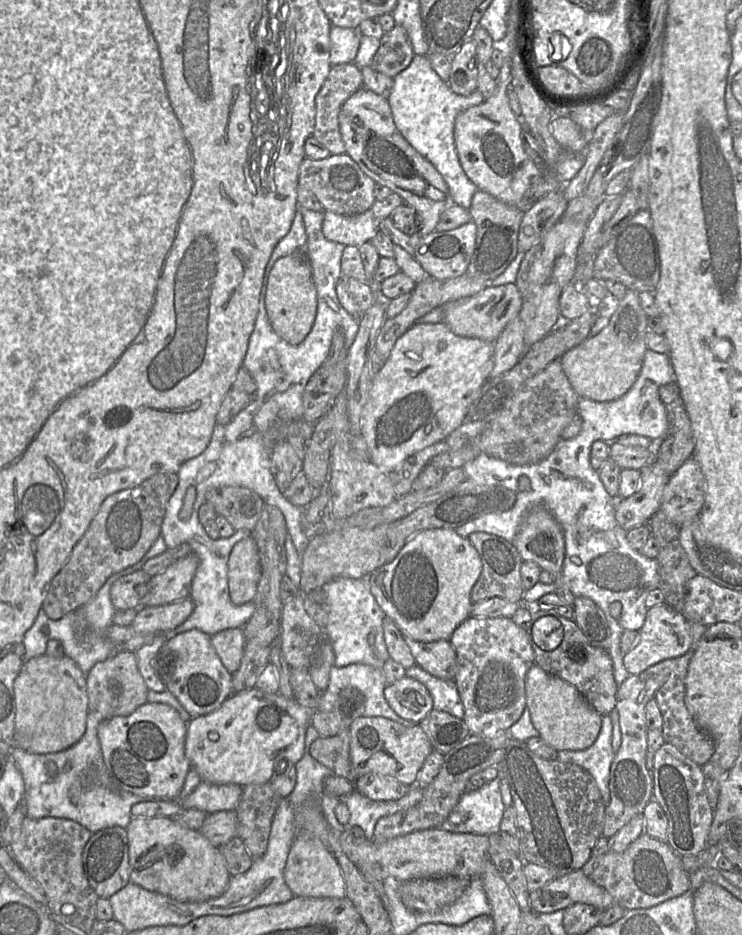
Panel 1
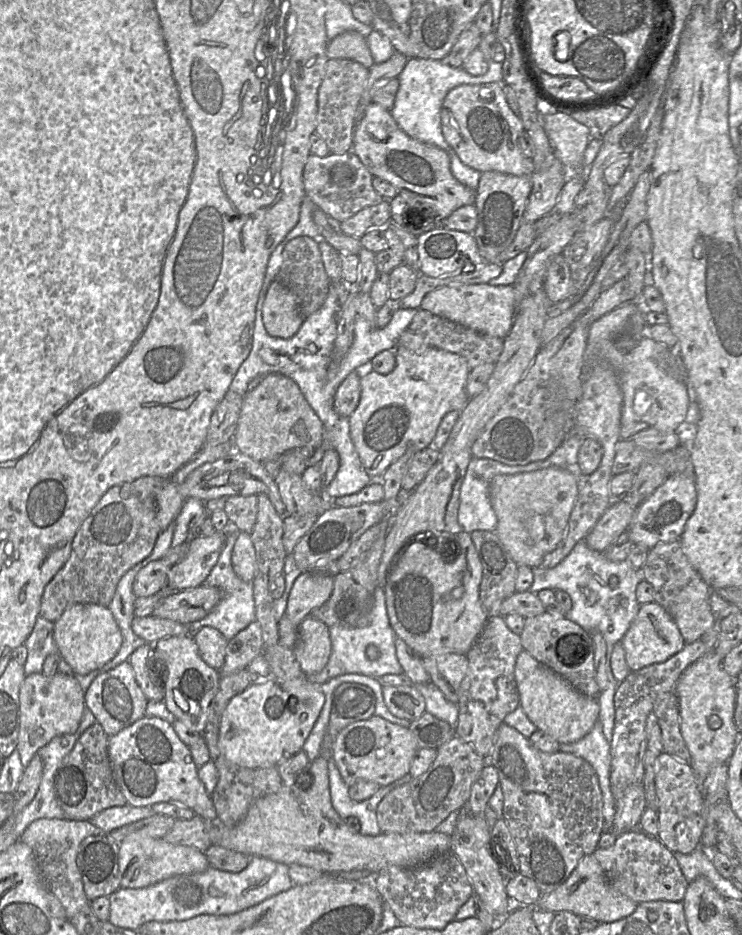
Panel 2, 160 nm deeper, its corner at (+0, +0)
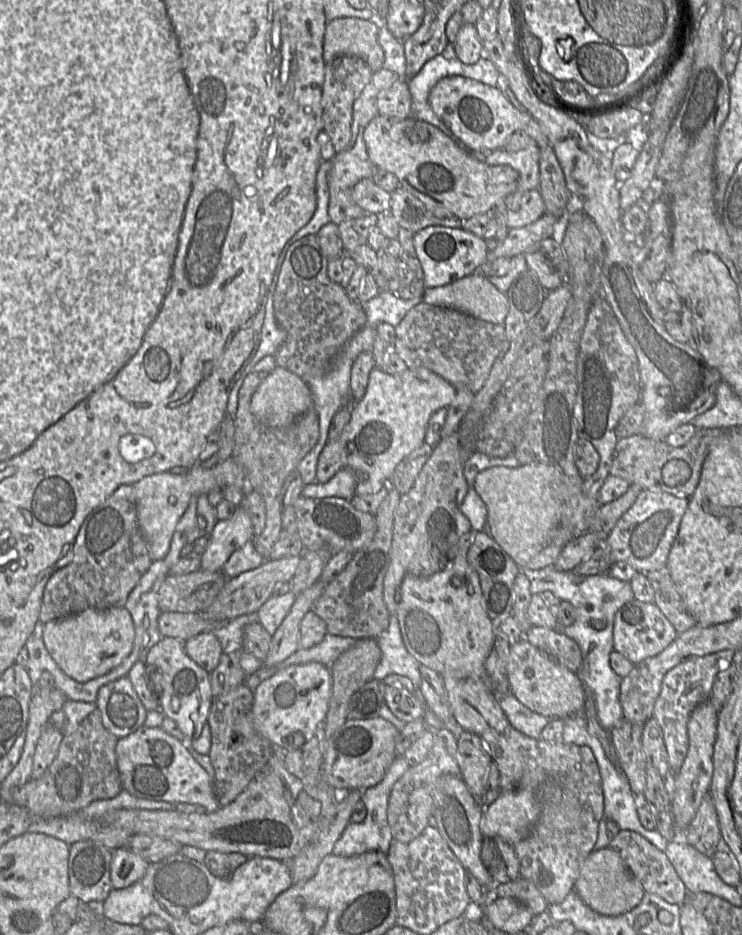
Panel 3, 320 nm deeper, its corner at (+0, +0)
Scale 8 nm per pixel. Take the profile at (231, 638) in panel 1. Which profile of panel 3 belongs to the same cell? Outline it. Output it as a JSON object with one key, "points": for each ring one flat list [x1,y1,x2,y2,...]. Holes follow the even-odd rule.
{"points":[[206,631,184,642,187,655,201,668,211,673,219,664,222,646,213,631]]}

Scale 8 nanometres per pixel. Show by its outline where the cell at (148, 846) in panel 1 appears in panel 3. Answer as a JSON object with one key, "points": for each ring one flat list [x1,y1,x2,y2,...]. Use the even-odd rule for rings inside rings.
{"points":[[127,847,112,851,110,878,114,889,127,888,140,880,146,873,150,863]]}

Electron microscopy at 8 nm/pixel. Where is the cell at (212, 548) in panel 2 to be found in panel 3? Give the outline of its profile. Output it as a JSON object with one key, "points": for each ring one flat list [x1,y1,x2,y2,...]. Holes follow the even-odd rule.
{"points":[[237,506,230,519,218,521,209,535,206,550,201,555,201,566,199,570,221,571,231,554,254,538,253,527,249,514,242,506]]}

